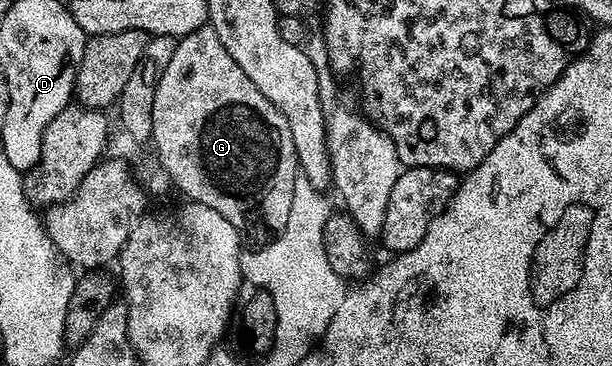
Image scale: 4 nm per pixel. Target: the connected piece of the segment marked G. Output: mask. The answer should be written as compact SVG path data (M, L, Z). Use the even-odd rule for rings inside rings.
M203 28L178 39L176 52L172 52L172 60L169 62L168 68L164 68L164 76L160 76L162 90L156 88L156 104L152 104L152 126L158 126L158 141L152 146L154 150L162 146L162 156L158 162L160 166L170 166L170 173L166 178L171 174L174 174L174 178L178 178L178 183L173 185L173 189L177 193L182 193L183 199L208 204L208 208L220 212L220 216L224 216L224 220L228 220L228 224L232 224L232 228L236 228L247 243L265 244L275 234L281 232L284 224L288 224L288 211L292 208L296 180L300 177L296 144L290 142L292 128L288 128L288 120L280 112L280 108L276 108L276 104L272 104L268 100L268 96L264 96L264 92L260 92L260 88L256 88L256 84L252 84L252 80L248 80L248 76L244 76L244 68L240 68L240 64L236 64L236 60L232 60L232 56L228 56L228 48L224 48L224 44L218 46L220 36L214 38L215 34L214 30ZM182 94L198 94L198 98L194 98L194 106L190 106L190 110L186 110L186 106L182 106L182 102L190 102L190 98L182 98Z

